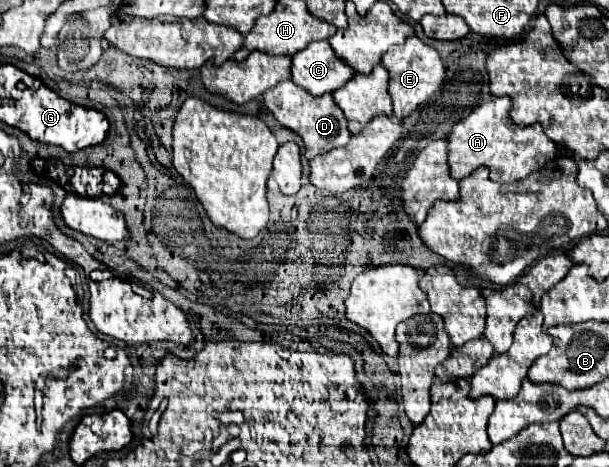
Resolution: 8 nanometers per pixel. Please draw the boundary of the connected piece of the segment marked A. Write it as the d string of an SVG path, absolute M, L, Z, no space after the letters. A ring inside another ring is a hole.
M493 97L491 101L479 103L469 117L461 119L453 131L449 133L449 167L455 179L467 177L473 169L487 165L491 169L491 179L497 183L511 183L527 177L533 171L539 171L547 165L555 155L557 147L543 133L543 127L532 125L515 125L509 117L511 99L509 97Z

